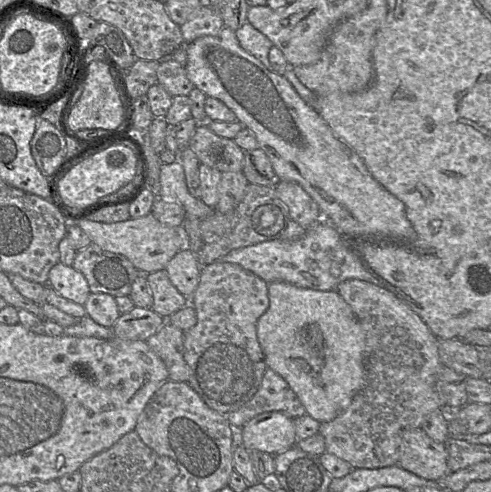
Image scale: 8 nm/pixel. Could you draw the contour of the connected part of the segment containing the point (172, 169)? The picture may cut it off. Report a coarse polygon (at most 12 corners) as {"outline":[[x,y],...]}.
{"outline":[[179,162],[162,164],[159,199],[205,219],[210,207],[189,192]]}

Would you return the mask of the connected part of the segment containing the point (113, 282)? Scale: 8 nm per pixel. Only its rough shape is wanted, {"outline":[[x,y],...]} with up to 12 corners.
{"outline":[[91,243],[72,267],[92,293],[129,296],[143,273]]}

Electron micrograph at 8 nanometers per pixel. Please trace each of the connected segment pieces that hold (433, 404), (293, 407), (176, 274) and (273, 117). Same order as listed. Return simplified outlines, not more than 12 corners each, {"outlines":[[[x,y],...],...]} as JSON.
{"outlines":[[[385,287],[336,291],[366,382],[321,423],[353,469],[398,465],[401,431],[443,408],[438,339]],[[268,368],[255,395],[228,414],[243,427],[267,412],[306,415],[288,383]],[[184,246],[165,270],[176,289],[190,298],[201,268]],[[224,27],[183,46],[194,88],[255,134],[351,240],[415,238],[284,75]]]}

